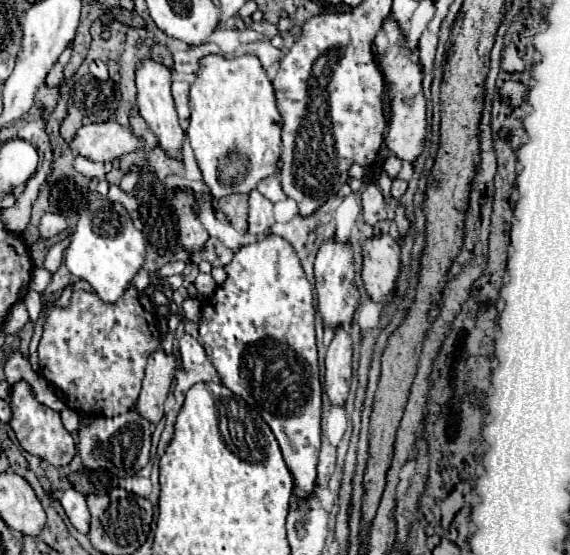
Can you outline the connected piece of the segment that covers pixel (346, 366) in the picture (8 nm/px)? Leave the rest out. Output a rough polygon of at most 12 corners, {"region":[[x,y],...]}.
{"region":[[338,325],[326,353],[324,387],[344,405],[352,377],[352,341]]}

